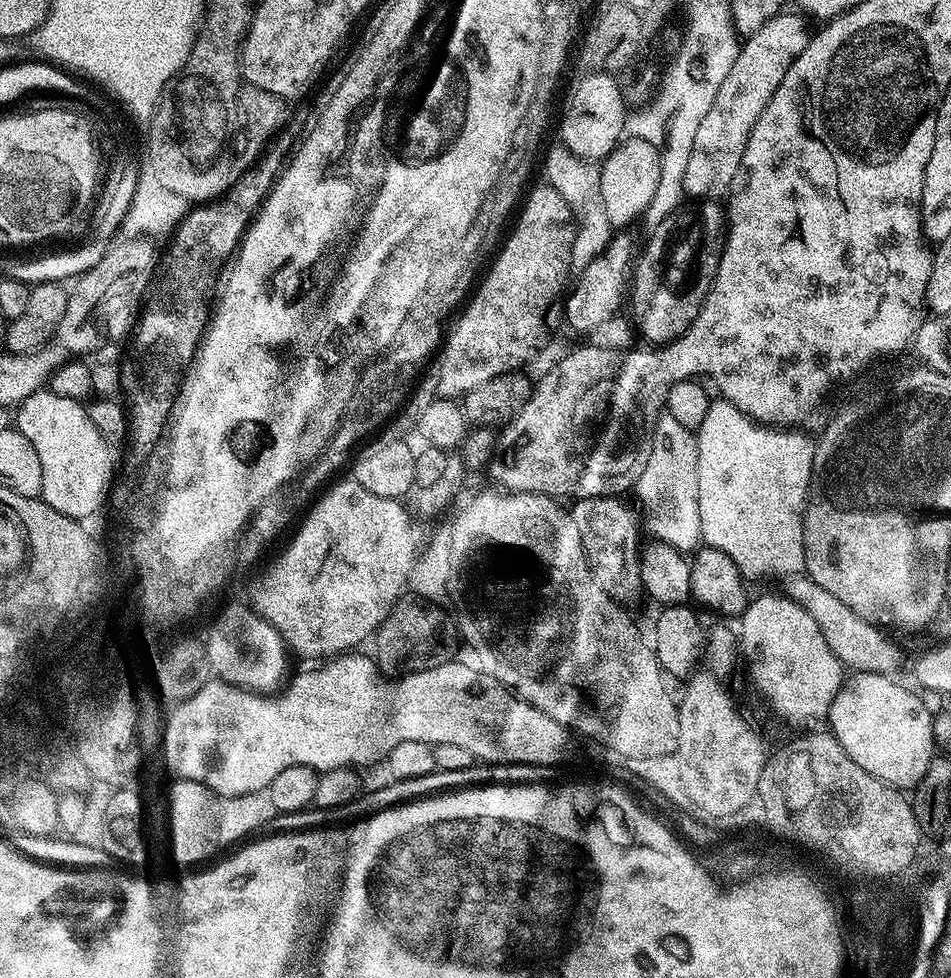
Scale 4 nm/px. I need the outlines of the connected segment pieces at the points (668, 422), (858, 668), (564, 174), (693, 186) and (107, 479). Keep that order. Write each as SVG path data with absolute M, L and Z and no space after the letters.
M666 410L660 413L654 426L650 459L638 478L634 495L640 499L648 515L648 528L655 539L681 550L692 550L701 543L698 514L698 446L695 431L680 425Z
M797 574L787 584L787 597L814 618L826 644L845 669L853 673L873 672L883 676L895 673L895 668L900 664L900 648L888 637L891 635L885 629L858 618L850 606L843 604L839 598L834 598L834 594L822 590L822 586L818 586L818 582L811 580L807 574Z
M556 142L552 149L547 149L543 157L545 170L543 175L562 198L570 206L574 223L576 225L576 237L572 243L572 259L577 265L585 266L596 256L601 256L608 243L612 240L614 229L607 220L606 210L603 209L602 194L600 193L600 168L593 161L583 160L570 149L565 148L563 143Z
M785 10L780 15L770 18L770 22L762 26L762 30L758 30L741 43L740 53L734 61L734 66L723 79L722 86L719 87L718 94L715 95L714 102L710 105L710 110L707 110L705 116L702 117L702 123L698 125L698 130L694 134L694 147L690 150L690 162L686 166L686 178L684 179L684 190L689 197L720 198L720 195L723 197L737 183L742 172L740 166L742 154L746 154L746 142L754 130L754 122L758 122L762 110L766 110L770 98L774 98L774 90L778 90L782 78L786 78L786 70L790 70L798 54L806 50L810 39L809 21L803 15L793 12Z
M51 390L35 392L15 409L14 427L26 434L30 446L38 450L38 462L42 462L40 496L58 514L84 522L103 504L105 507L114 484L113 449L98 434L98 426L90 422L87 407L81 401L62 398Z

